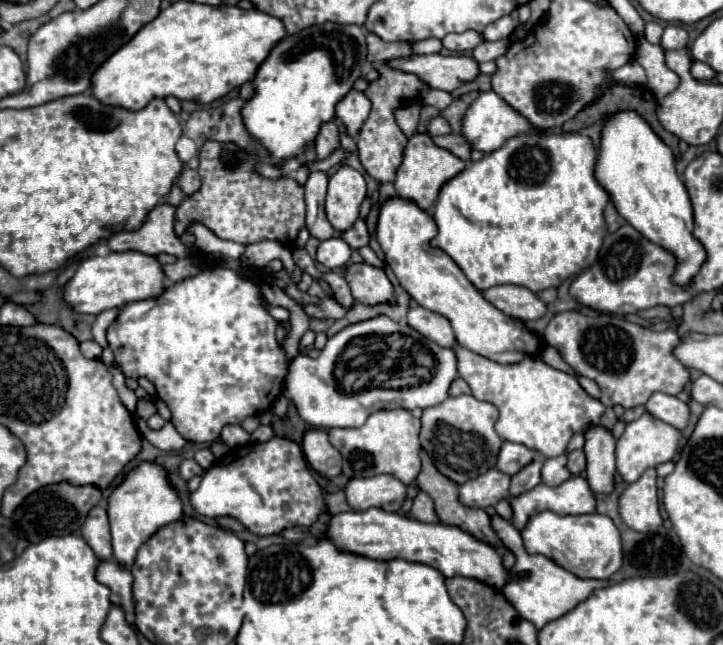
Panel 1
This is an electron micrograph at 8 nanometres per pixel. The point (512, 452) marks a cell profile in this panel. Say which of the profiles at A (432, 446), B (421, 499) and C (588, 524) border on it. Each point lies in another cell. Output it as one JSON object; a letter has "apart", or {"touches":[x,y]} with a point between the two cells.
{"A":{"touches":[497,454]},"B":"apart","C":"apart"}

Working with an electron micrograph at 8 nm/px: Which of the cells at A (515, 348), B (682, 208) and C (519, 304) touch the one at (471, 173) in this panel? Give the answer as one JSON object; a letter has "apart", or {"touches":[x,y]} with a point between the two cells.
{"A":{"touches":[449,255]},"B":{"touches":[597,179]},"C":{"touches":[509,284]}}

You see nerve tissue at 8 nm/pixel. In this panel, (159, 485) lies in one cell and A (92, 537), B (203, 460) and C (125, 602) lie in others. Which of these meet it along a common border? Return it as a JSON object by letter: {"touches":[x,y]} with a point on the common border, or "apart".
{"A":{"touches":[110,531]},"B":"apart","C":{"touches":[121,565]}}

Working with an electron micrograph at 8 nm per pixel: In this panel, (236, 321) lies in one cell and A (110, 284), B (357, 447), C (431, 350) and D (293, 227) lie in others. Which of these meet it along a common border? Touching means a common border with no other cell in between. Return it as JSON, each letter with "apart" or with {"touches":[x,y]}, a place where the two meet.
{"A":{"touches":[145,298]},"B":"apart","C":{"touches":[286,376]},"D":"apart"}

